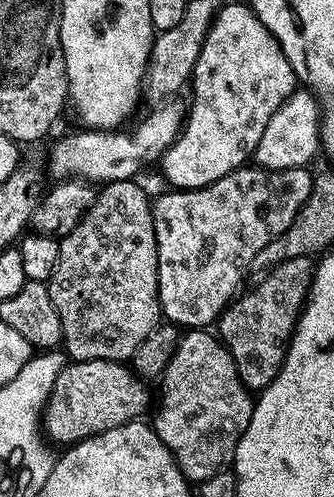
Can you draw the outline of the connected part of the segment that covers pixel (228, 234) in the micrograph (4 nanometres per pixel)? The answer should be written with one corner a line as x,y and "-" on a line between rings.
306,167
250,168
233,169
224,175
224,179
216,179
216,183
206,185
203,189
169,191
153,198
158,248
158,301
162,305
162,317
167,322
190,329
213,326
235,296
234,284
241,279
242,268
245,265
253,266
256,255
290,226
314,186
314,177

